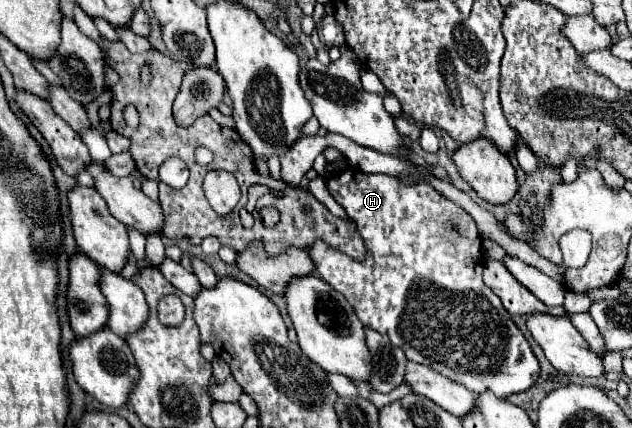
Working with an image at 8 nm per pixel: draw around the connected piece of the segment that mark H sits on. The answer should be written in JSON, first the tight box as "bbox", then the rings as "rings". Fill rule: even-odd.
{"bbox":[309,167,539,397],"rings":[[[347,167],[343,171],[337,171],[337,175],[329,177],[327,179],[327,189],[329,193],[335,197],[335,201],[339,205],[345,207],[347,215],[353,219],[353,223],[357,225],[357,231],[359,235],[363,237],[363,243],[365,243],[365,249],[367,249],[367,255],[363,261],[355,261],[351,257],[347,257],[345,253],[337,251],[337,249],[331,249],[329,245],[325,243],[315,243],[311,249],[309,249],[309,255],[313,257],[315,261],[315,269],[317,273],[321,275],[323,281],[327,281],[335,291],[343,293],[351,303],[353,303],[353,309],[357,311],[357,317],[367,325],[367,327],[373,327],[375,331],[379,333],[387,333],[391,343],[395,347],[401,347],[403,353],[407,355],[409,361],[415,361],[415,363],[421,363],[421,365],[427,365],[435,371],[439,371],[441,375],[447,375],[449,379],[465,385],[469,391],[475,391],[475,393],[483,393],[483,391],[491,391],[495,393],[497,397],[509,397],[513,393],[521,393],[521,391],[527,391],[529,387],[535,385],[537,377],[539,377],[539,361],[535,357],[535,353],[531,351],[531,345],[527,343],[527,339],[523,337],[523,333],[519,331],[519,327],[513,323],[511,315],[507,313],[507,309],[501,305],[499,297],[483,283],[481,279],[481,273],[483,273],[483,249],[481,249],[481,235],[475,227],[475,221],[469,213],[465,213],[459,205],[455,205],[453,201],[445,199],[443,195],[439,195],[433,187],[429,187],[427,183],[415,183],[415,185],[403,185],[399,183],[397,177],[389,177],[389,175],[363,175],[363,171],[357,171],[353,167]]]}

